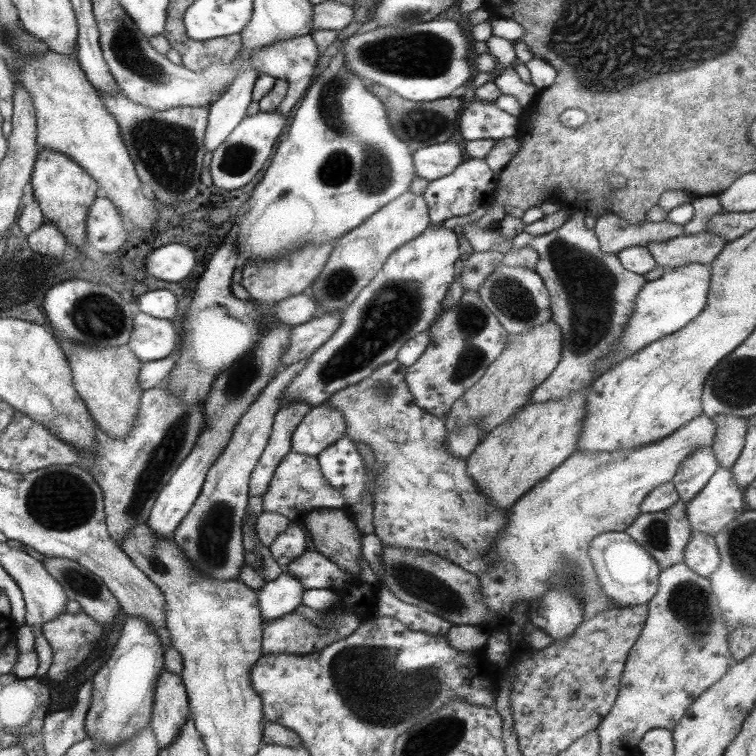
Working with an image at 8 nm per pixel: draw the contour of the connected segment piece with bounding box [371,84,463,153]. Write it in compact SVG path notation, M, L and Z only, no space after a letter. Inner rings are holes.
M377 84L371 86L371 92L383 102L395 136L405 142L410 153L421 147L441 144L459 132L458 118L463 106L463 100L460 97L447 97L431 102L409 102L393 94L393 90ZM421 134L423 138L419 138Z

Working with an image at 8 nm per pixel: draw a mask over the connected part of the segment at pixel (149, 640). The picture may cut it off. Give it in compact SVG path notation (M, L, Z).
M125 617L125 622L118 632L118 639L112 646L107 660L90 676L91 705L85 714L86 738L101 742L105 749L129 741L137 731L149 725L151 721L151 707L153 707L154 687L158 675L163 668L164 648L158 641L156 632L141 617Z

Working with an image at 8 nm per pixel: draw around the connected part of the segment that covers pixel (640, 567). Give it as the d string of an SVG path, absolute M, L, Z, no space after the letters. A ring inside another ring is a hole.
M621 532L599 533L589 543L588 555L603 592L615 607L646 604L658 587L658 562L631 537Z

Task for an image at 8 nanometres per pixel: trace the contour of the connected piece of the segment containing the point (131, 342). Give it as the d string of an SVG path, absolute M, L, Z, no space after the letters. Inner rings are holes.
M134 310L132 329L126 345L139 362L162 360L176 348L178 334L175 334L171 320L155 318L150 314Z

